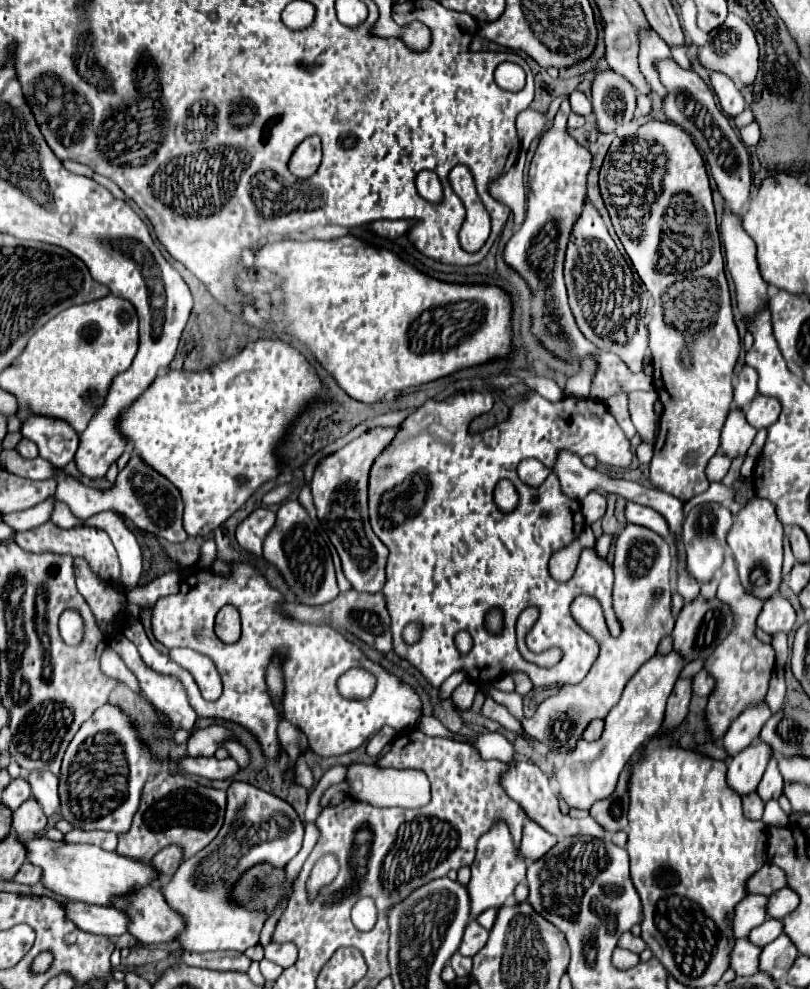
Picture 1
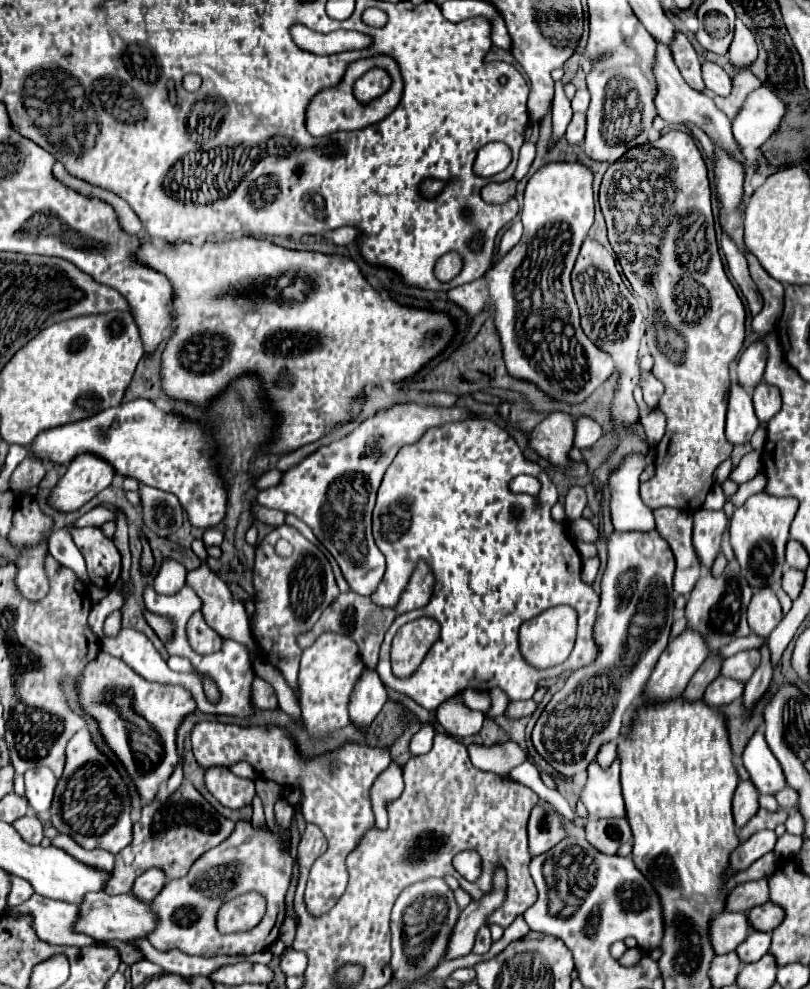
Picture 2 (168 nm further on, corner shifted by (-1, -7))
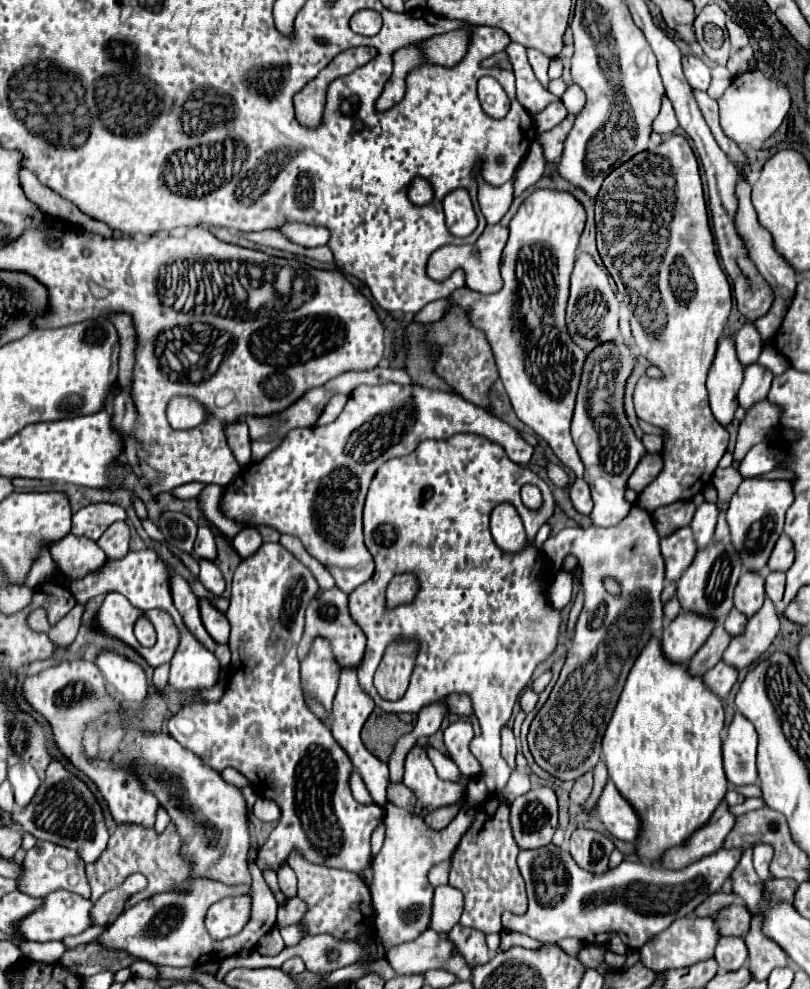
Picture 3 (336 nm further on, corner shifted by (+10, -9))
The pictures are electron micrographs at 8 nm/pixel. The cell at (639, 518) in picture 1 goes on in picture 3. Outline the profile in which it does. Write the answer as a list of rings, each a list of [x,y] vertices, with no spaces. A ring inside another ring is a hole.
[[[621,342],[603,344],[603,348],[595,348],[595,352],[589,352],[571,422],[573,442],[585,464],[583,478],[589,484],[595,502],[591,520],[595,526],[603,528],[619,524],[631,512],[633,504],[625,500],[627,480],[635,472],[641,458],[647,454],[647,448],[633,434],[623,412],[623,388],[627,376],[631,374],[633,358],[635,354],[627,350]]]

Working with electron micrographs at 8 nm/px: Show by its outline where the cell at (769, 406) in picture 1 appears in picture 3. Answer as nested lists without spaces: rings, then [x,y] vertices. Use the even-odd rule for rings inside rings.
[[[759,364],[747,366],[745,368],[745,380],[743,380],[739,396],[737,396],[739,404],[745,410],[749,410],[757,402],[763,402],[767,398],[767,394],[769,394],[771,380],[773,380],[773,374],[767,372],[765,368],[761,368]]]

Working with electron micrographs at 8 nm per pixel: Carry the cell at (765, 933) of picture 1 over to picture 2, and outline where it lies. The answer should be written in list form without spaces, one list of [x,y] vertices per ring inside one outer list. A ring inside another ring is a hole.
[[[752,930],[746,936],[746,940],[742,944],[738,944],[736,954],[742,960],[742,964],[748,964],[748,962],[760,960],[764,954],[768,954],[768,950],[770,950],[770,934]]]

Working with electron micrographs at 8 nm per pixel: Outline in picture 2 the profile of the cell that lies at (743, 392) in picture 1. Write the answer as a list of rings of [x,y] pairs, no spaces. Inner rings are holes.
[[[762,340],[752,342],[740,356],[738,368],[736,368],[736,380],[746,386],[748,390],[754,390],[756,384],[762,382],[762,374],[766,368],[768,350]]]

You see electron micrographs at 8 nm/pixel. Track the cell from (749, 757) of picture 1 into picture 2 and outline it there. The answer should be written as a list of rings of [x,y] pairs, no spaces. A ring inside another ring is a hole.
[[[740,782],[734,794],[734,822],[742,828],[758,812],[758,790],[752,782]]]

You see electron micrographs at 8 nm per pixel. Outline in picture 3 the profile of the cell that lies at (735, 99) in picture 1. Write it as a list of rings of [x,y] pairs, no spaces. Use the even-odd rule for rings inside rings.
[[[683,56],[683,72],[691,88],[707,90],[711,84],[711,68],[697,56]]]

